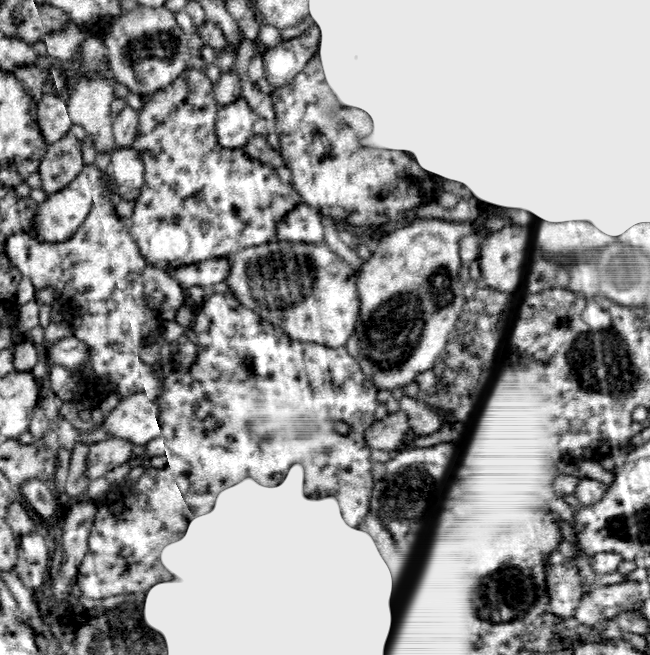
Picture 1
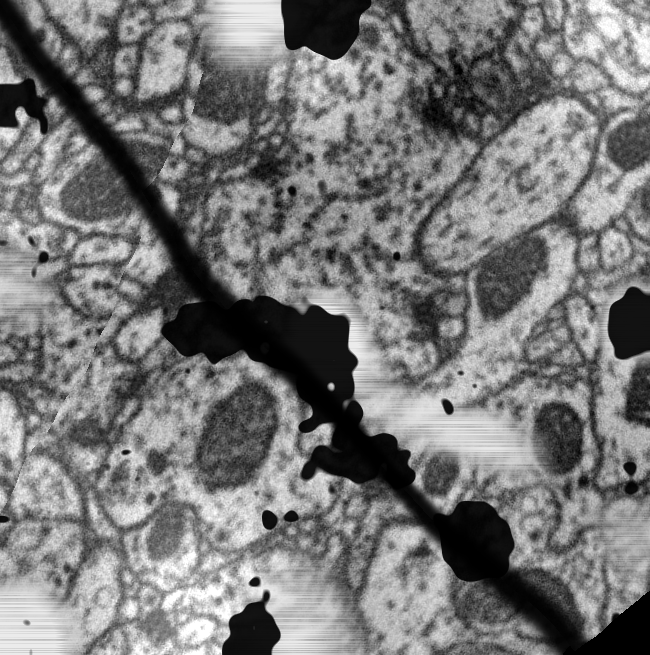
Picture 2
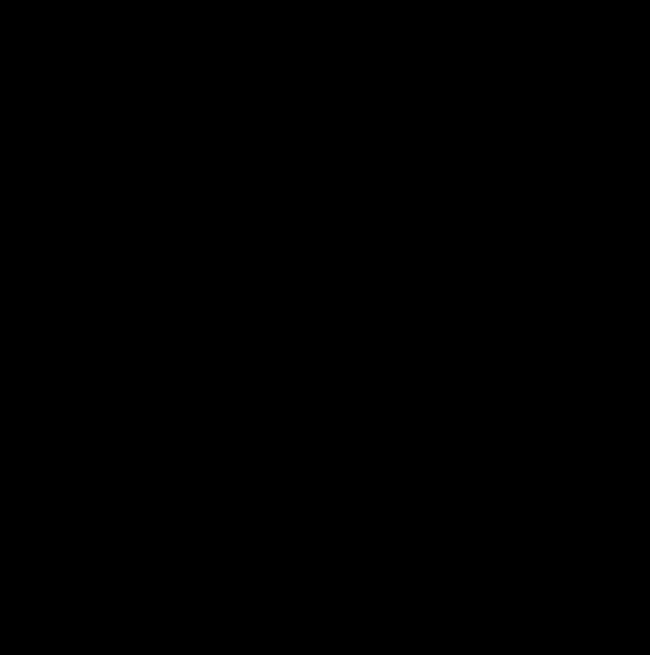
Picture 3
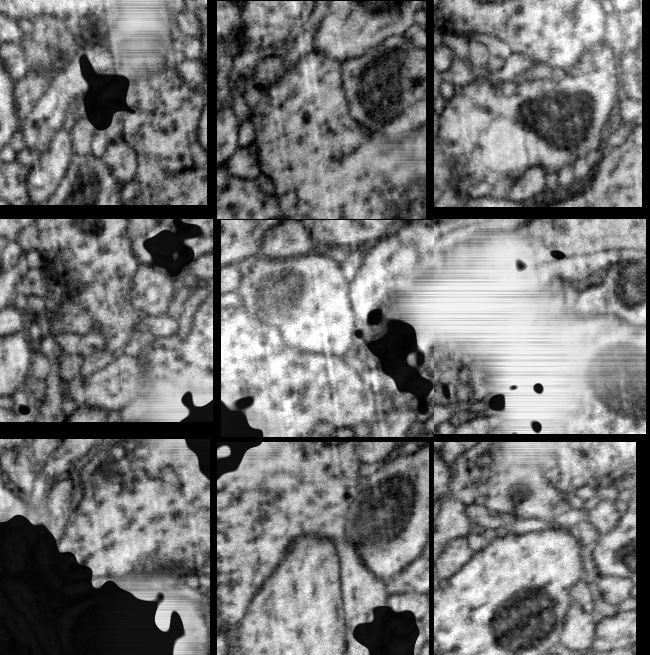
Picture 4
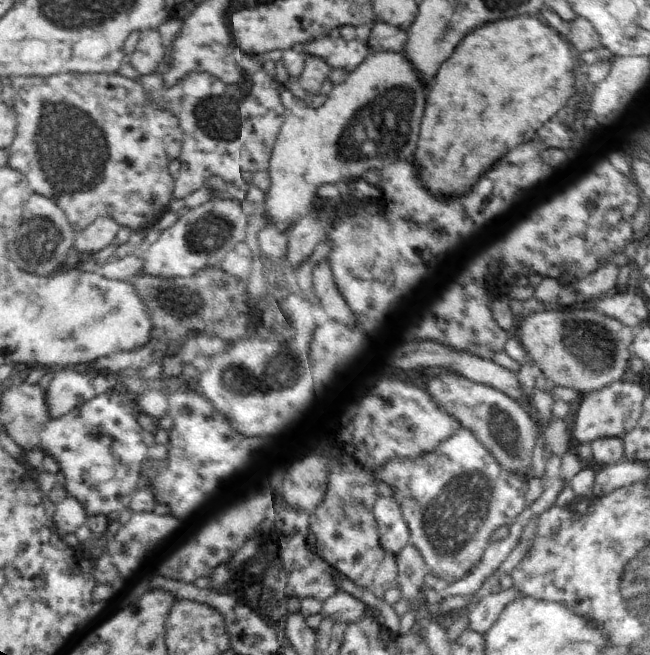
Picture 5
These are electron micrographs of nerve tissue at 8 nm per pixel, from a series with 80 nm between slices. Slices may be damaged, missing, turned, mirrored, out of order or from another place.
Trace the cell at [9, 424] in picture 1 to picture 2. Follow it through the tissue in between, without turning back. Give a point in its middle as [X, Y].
[167, 49]

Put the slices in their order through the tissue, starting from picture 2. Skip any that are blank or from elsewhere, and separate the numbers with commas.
2, 5, 4, 1

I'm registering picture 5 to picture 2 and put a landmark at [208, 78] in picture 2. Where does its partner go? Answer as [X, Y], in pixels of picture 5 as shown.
[607, 358]

